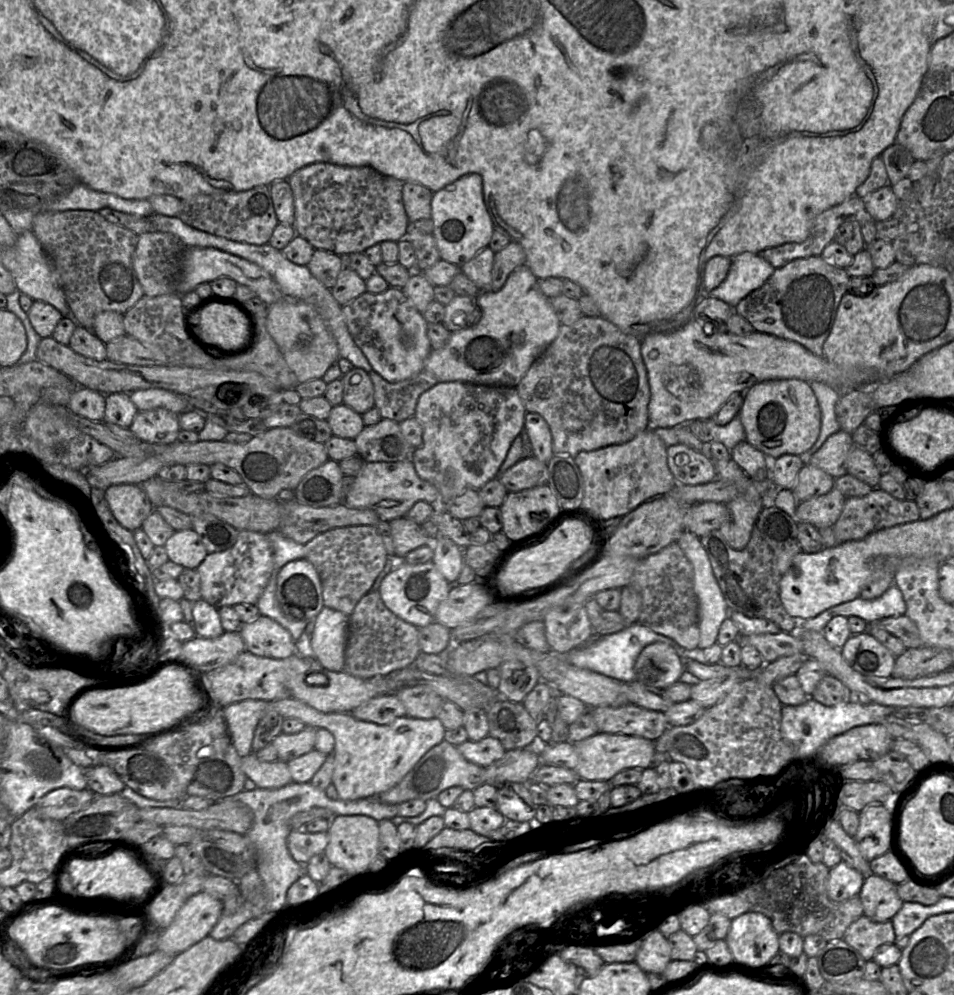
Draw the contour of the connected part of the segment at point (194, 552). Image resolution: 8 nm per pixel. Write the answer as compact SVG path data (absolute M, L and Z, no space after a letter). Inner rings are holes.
M193 529L175 531L163 547L170 561L189 569L196 569L208 555Z

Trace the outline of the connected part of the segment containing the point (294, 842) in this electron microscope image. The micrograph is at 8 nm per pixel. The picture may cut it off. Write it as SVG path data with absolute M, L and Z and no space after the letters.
M303 829L291 830L287 837L289 853L302 865L305 865L312 856L324 853L328 843L328 832L309 833Z

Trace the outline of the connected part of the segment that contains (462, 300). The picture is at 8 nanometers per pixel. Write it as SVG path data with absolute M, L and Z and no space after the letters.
M455 295L445 306L442 323L450 332L455 332L475 325L480 318L477 296Z

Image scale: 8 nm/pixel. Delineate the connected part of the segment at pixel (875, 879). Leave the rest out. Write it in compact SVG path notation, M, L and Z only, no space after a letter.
M868 874L858 895L864 915L874 922L891 920L903 905L897 884L875 874Z

